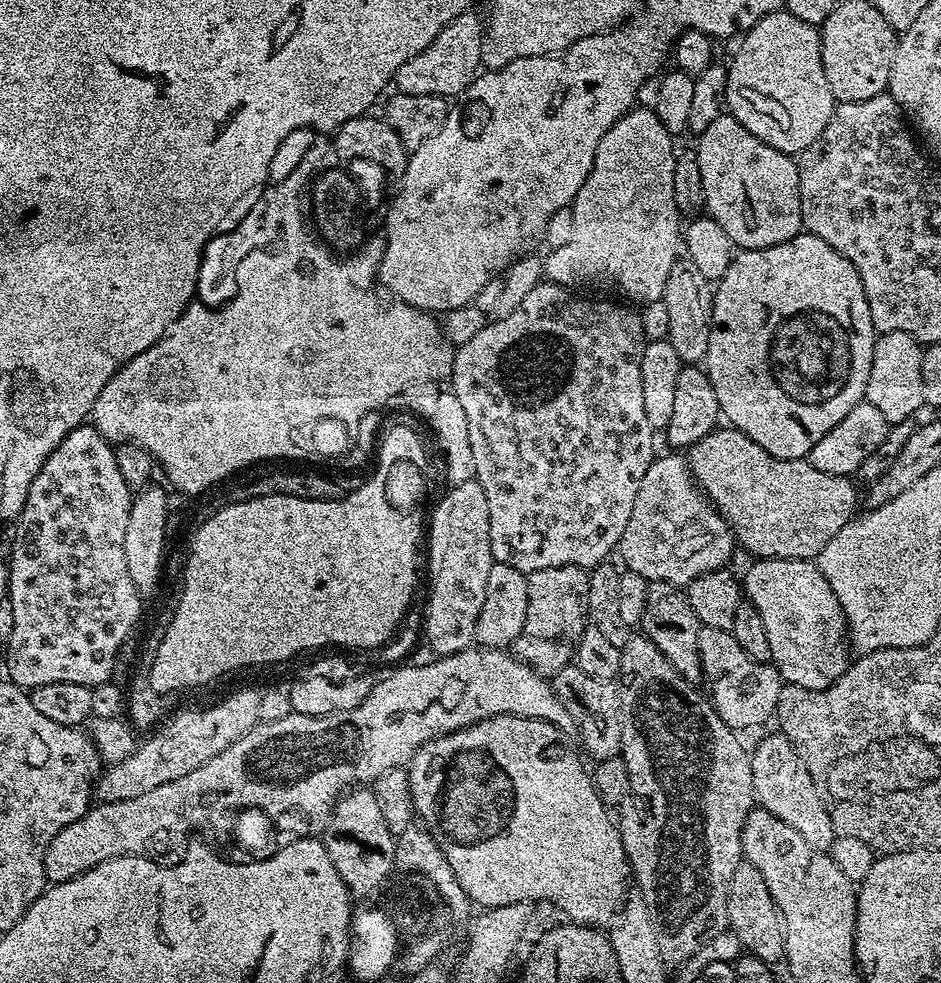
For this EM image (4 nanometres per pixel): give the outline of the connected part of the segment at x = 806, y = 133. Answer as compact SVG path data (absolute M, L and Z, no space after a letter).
M777 10L766 14L756 25L743 33L740 49L732 56L732 64L727 65L725 101L727 111L750 134L762 142L777 148L779 152L799 154L805 152L811 144L826 130L832 112L838 103L826 82L826 70L822 66L820 49L820 28L815 24L802 22L787 10Z

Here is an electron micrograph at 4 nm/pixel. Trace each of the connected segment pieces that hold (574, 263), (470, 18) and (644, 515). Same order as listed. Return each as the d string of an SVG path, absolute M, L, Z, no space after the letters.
M633 107L622 118L618 118L618 122L614 122L614 126L610 126L608 133L602 138L602 142L598 142L598 150L596 157L592 163L590 174L586 178L586 182L578 190L576 199L570 205L570 213L572 212L572 229L568 232L568 241L561 248L556 248L544 260L544 272L549 281L553 284L561 284L569 290L584 290L580 288L597 288L600 294L611 294L616 298L623 298L625 301L637 300L640 304L652 304L663 301L664 291L666 290L666 278L670 278L670 270L676 264L678 259L678 249L682 244L682 220L676 217L676 204L678 198L674 194L674 166L676 165L676 156L672 152L673 133L666 130L666 126L662 126L662 122L657 118L655 111L651 107L640 108Z
M469 10L458 14L458 18L450 21L440 31L438 38L434 38L434 42L430 42L430 46L422 50L422 54L414 54L410 62L402 65L394 77L395 87L406 94L418 94L419 96L456 98L463 94L481 71L480 55L486 52L484 37L486 24L474 13L475 11Z
M657 455L642 478L642 486L638 486L630 522L622 530L618 556L624 559L627 571L642 574L650 582L687 581L721 571L732 556L733 542L728 523L700 491L687 459L683 455Z

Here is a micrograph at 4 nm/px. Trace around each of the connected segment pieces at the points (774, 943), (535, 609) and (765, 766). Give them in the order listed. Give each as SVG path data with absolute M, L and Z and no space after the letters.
M740 863L730 873L728 887L728 928L741 940L743 947L753 956L776 966L784 960L784 926L776 903L762 874L753 864Z
M567 564L534 570L527 577L524 635L553 642L572 642L575 636L582 635L584 623L587 625L590 620L589 573L577 564Z
M783 734L768 736L750 752L752 762L752 781L756 791L756 804L770 814L774 814L786 826L798 830L811 848L831 849L834 843L829 809L825 801L820 801L821 789L817 788L807 773L803 758L795 746Z

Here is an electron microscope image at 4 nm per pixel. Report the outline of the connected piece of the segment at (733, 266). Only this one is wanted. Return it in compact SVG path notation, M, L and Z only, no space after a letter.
M801 234L769 248L746 248L737 251L733 255L726 274L715 285L712 298L712 329L706 357L706 365L708 364L706 375L708 381L714 386L720 416L728 419L725 421L731 427L736 428L739 432L745 432L751 440L758 442L758 446L762 446L762 450L766 450L774 458L805 459L812 447L827 434L828 429L839 422L848 409L864 400L869 361L867 359L852 360L852 351L855 348L871 350L876 344L877 335L858 270L845 256L838 254L838 250L834 250L834 246L822 242L822 238L811 234Z

